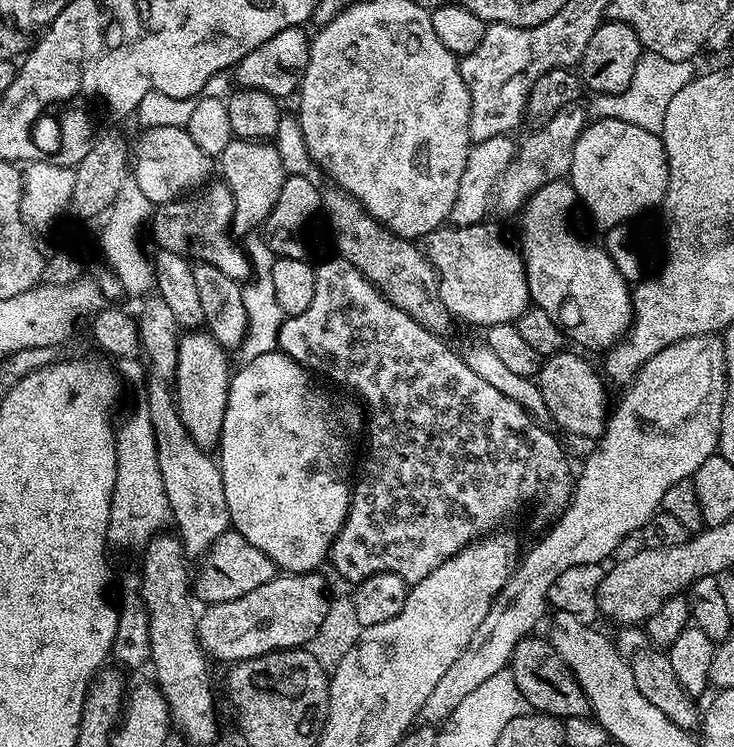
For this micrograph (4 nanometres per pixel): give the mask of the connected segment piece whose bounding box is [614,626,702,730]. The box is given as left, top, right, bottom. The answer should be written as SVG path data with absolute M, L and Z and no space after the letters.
M624 626L619 631L614 636L614 643L630 666L630 674L634 674L634 686L638 686L642 695L658 706L658 710L662 710L672 722L689 730L695 729L695 724L697 727L702 720L701 709L696 709L697 701L686 690L682 690L682 682L678 682L678 677L674 675L674 666L670 666L667 651L657 648L643 627Z

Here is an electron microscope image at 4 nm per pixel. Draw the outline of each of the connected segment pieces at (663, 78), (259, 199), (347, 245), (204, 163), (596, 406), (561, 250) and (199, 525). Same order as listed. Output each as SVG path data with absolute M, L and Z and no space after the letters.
M645 51L641 55L638 66L634 66L634 78L630 78L630 86L618 94L596 94L586 104L587 111L598 120L621 120L634 126L642 126L642 130L663 133L666 122L666 106L670 106L670 98L682 90L694 78L692 60L671 60L662 58L657 52Z
M233 138L218 157L218 172L221 172L223 183L228 185L234 198L234 214L230 227L240 238L249 232L257 231L264 219L274 210L278 194L282 191L282 182L286 175L284 156L275 148L275 143L267 140L237 140Z
M335 186L323 189L322 212L325 217L328 215L328 228L332 231L332 244L336 247L335 255L356 267L374 287L380 289L381 296L385 296L391 304L398 306L406 314L410 314L410 318L414 318L423 328L440 330L444 323L449 322L449 312L440 300L436 272L413 241L388 231L351 194Z
M158 126L141 131L136 140L136 148L130 152L130 176L138 182L142 194L150 198L154 206L169 204L171 200L179 200L181 196L209 183L211 172L214 172L214 160L206 154L206 150L198 150L194 138L190 138L187 127L184 126Z
M561 350L547 357L541 363L538 383L542 398L548 407L551 423L561 433L569 432L572 436L592 436L599 438L604 434L604 425L610 415L610 403L604 393L604 384L600 376L579 356L581 353Z
M560 179L542 186L531 197L522 208L524 217L520 220L520 244L519 251L524 260L525 274L528 278L529 294L531 303L535 307L546 310L546 314L559 327L569 341L572 340L581 349L601 348L607 350L616 343L623 340L628 327L632 324L632 294L629 281L624 279L623 274L614 266L603 247L587 244L579 240L572 233L568 225L568 215L572 207L577 207L578 197L576 189L572 187L567 179Z
M182 424L180 428L154 428L154 436L171 517L178 526L177 535L187 557L201 557L218 536L229 531L231 525L219 463L190 438Z

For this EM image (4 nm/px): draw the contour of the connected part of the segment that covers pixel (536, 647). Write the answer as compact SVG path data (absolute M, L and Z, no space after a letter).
M533 634L514 646L510 671L514 682L518 682L518 690L522 690L526 702L530 702L533 710L548 716L588 716L588 699L570 666L566 666L551 642L547 639L539 640L538 637Z

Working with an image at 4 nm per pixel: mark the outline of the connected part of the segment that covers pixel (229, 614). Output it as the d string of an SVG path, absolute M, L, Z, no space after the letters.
M319 571L277 574L270 582L262 582L258 590L242 594L242 598L230 598L230 602L207 605L203 609L205 612L201 611L196 621L196 636L200 647L209 657L235 662L252 660L256 656L264 656L267 652L279 652L285 648L308 646L318 634L329 604L329 581L325 578L323 580L320 575Z

